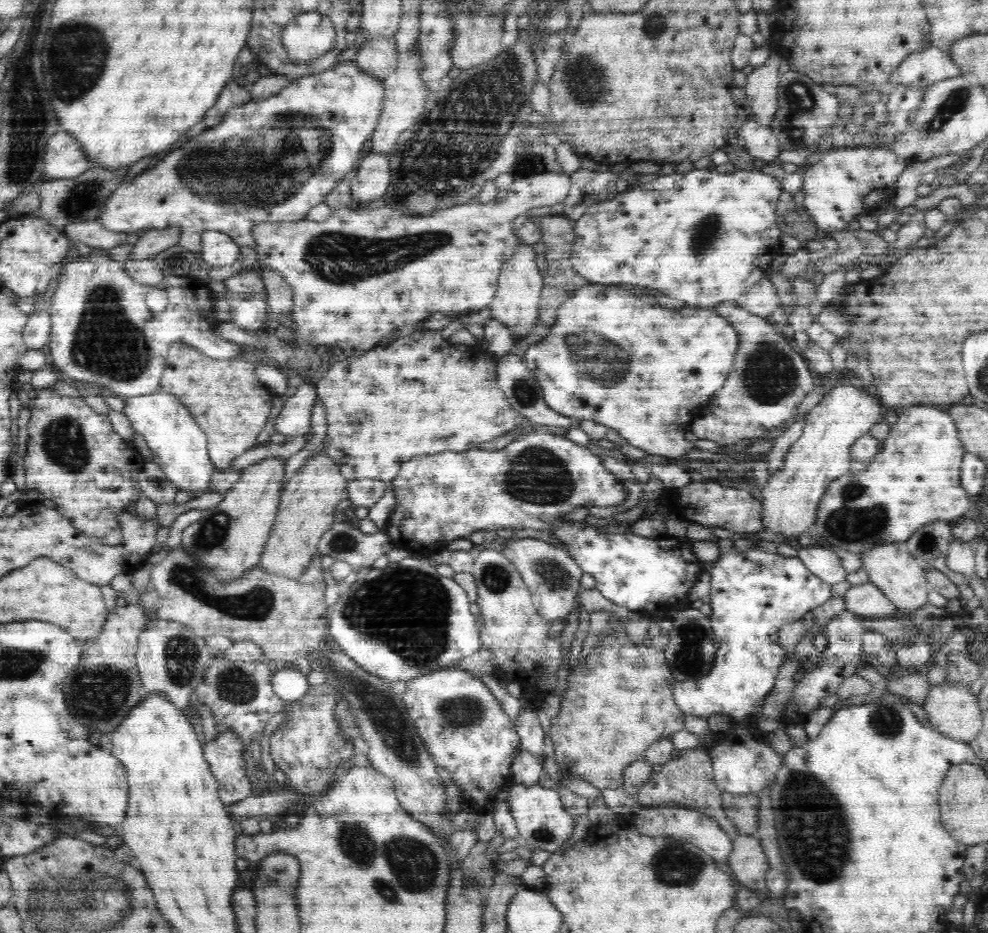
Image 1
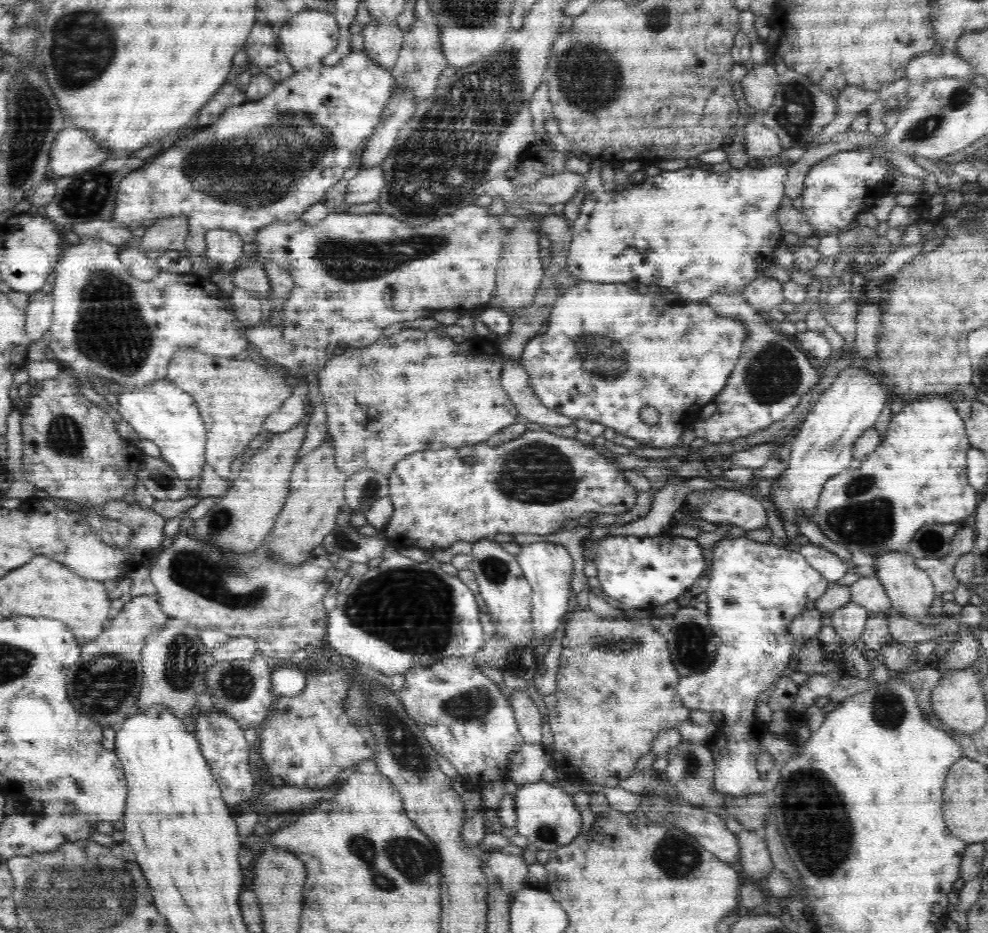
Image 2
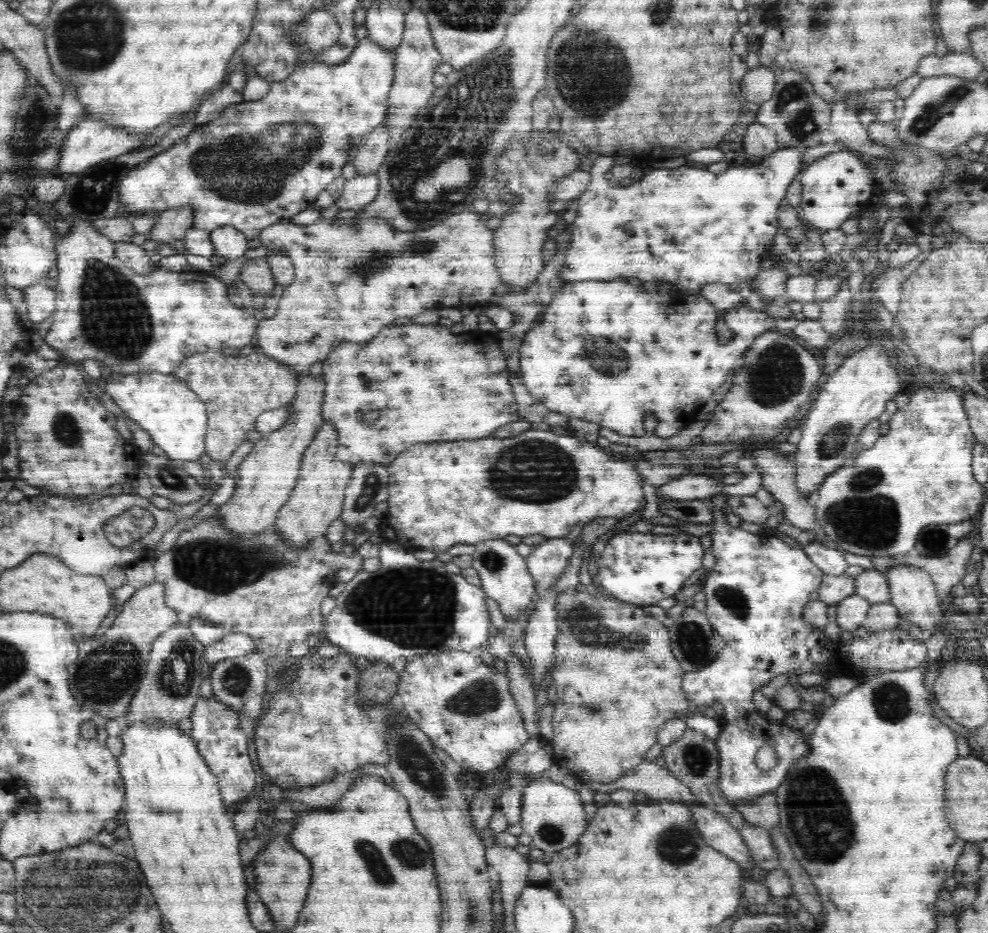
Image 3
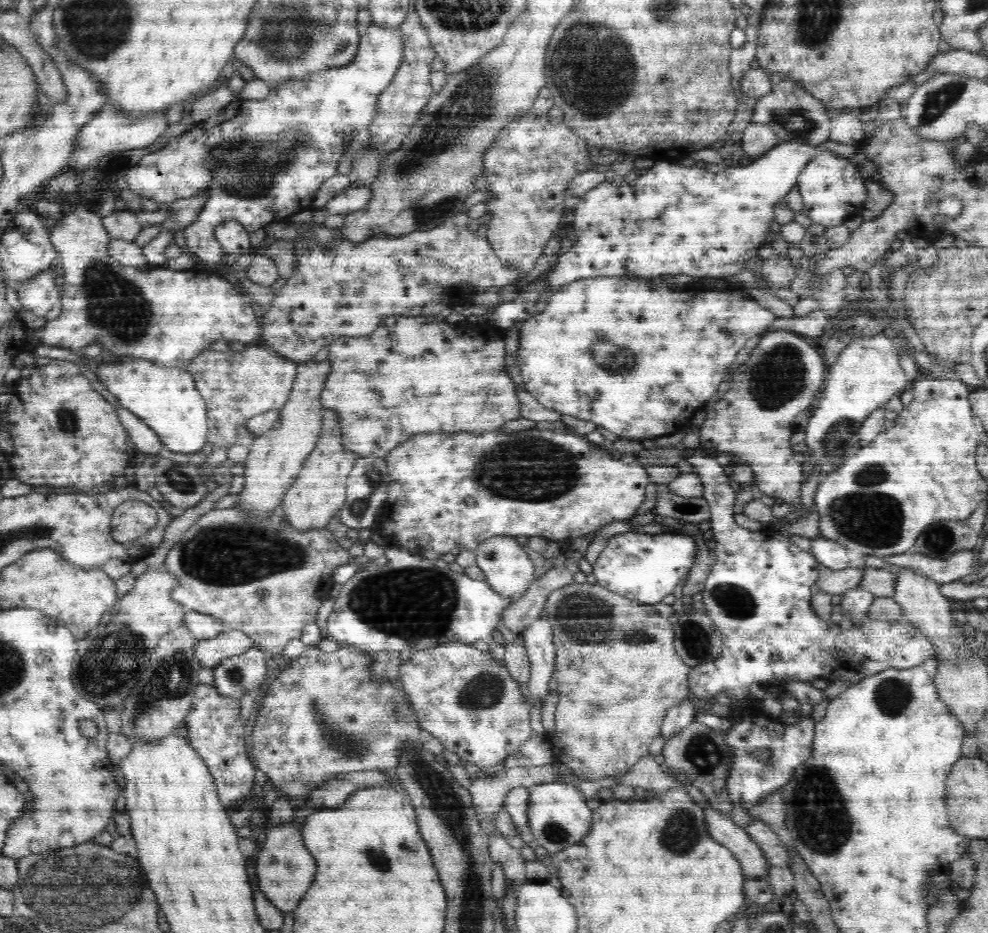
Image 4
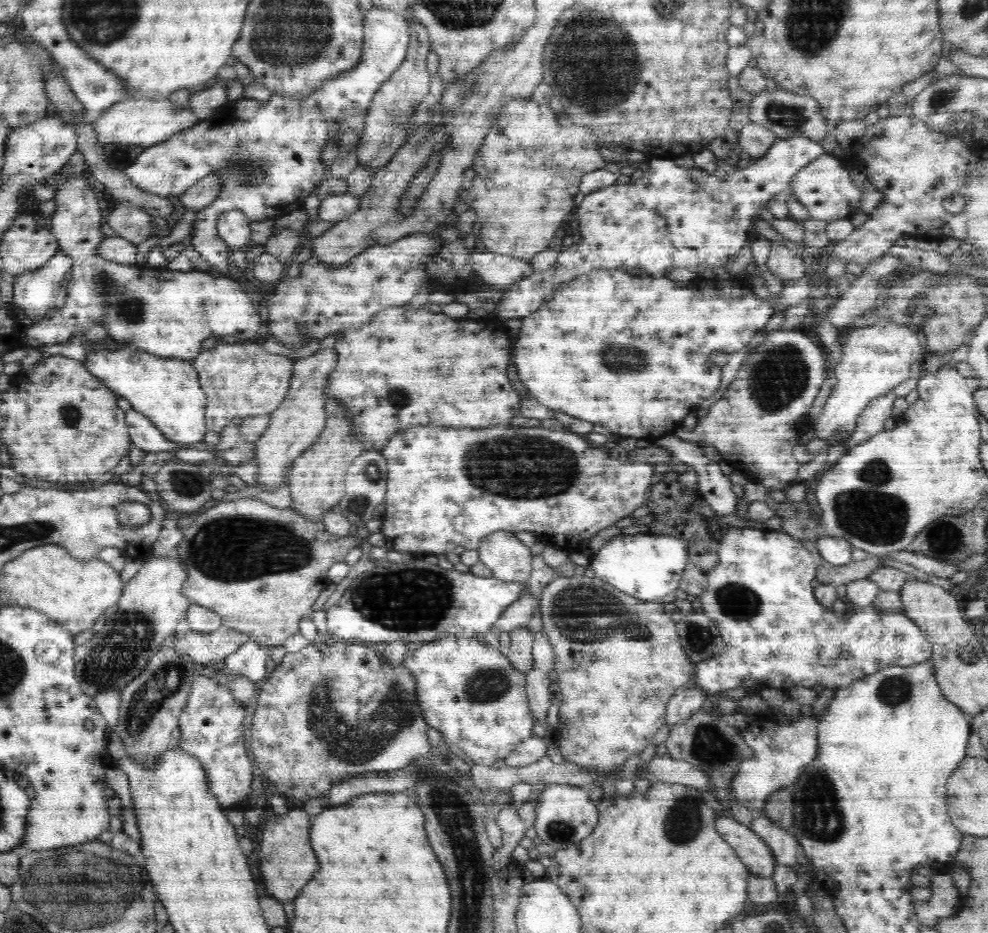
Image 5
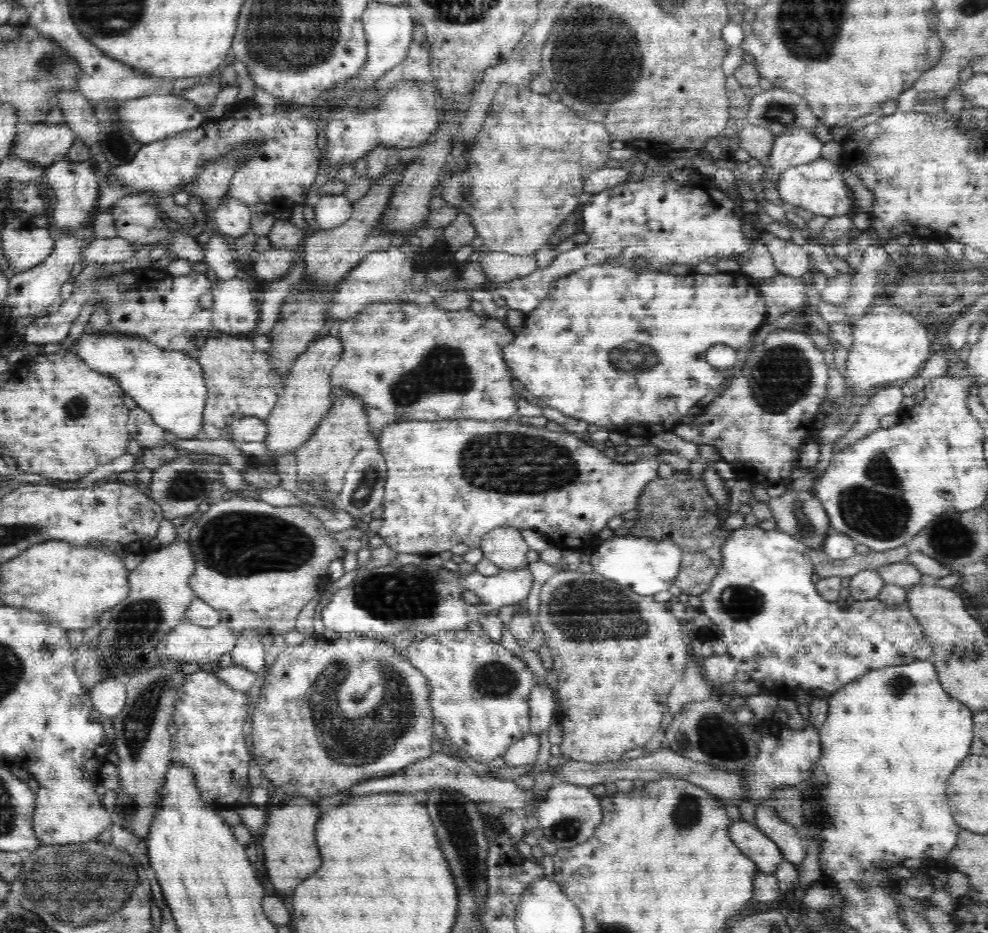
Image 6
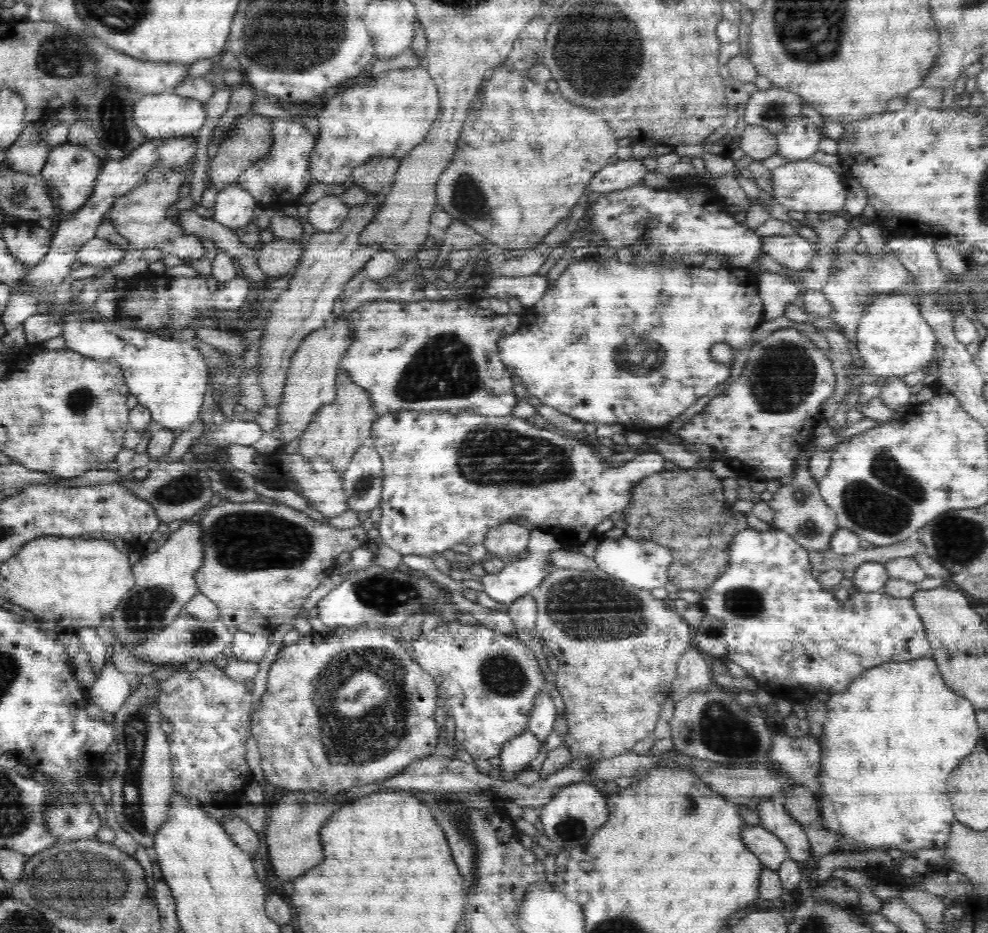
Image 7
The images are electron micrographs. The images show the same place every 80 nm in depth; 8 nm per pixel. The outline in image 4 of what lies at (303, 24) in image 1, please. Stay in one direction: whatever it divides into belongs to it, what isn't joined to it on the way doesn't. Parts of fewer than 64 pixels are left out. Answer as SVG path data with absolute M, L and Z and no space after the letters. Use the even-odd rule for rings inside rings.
M372 22L366 29L365 34L361 36L355 59L352 60L351 63L346 64L346 66L315 72L309 76L309 79L280 83L278 86L271 88L269 95L264 98L264 100L236 98L230 102L230 104L227 104L218 116L208 118L208 120L205 121L194 122L181 137L171 139L170 144L168 144L164 150L152 152L152 154L144 156L144 158L140 160L140 164L134 165L134 168L132 168L125 177L130 191L134 191L134 195L140 197L140 199L150 199L158 203L158 205L163 206L166 203L196 197L203 189L206 189L206 191L210 193L208 202L206 202L206 205L202 208L202 212L200 212L195 222L185 229L184 237L186 239L186 245L188 245L187 252L196 255L200 260L211 265L214 269L220 269L223 266L223 264L220 263L221 257L223 255L226 257L223 253L222 245L220 245L215 236L216 228L220 226L220 224L228 220L235 220L240 223L248 233L252 234L267 225L283 223L287 218L293 215L312 209L314 198L316 198L315 193L322 187L322 184L326 183L326 180L338 174L338 165L340 164L342 154L347 150L350 133L358 130L364 134L368 126L374 122L374 116L378 114L378 96L388 88L388 84L390 84L400 66L403 46L404 43L401 41L401 30L399 30L399 28L382 28Z

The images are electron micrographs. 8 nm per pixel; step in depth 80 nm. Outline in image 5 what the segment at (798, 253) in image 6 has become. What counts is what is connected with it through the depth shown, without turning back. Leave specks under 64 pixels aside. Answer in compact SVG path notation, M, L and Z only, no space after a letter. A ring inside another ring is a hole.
M773 245L765 267L770 274L784 280L796 280L805 276L804 256L798 257L786 246Z

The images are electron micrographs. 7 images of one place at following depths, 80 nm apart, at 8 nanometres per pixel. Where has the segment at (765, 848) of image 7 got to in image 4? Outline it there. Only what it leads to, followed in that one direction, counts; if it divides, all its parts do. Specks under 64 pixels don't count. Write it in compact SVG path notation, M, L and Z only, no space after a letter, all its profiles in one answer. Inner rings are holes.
M712 808L704 809L709 837L730 849L739 860L746 879L766 879L770 866L766 864L761 848L748 836L744 828L736 825L730 815Z

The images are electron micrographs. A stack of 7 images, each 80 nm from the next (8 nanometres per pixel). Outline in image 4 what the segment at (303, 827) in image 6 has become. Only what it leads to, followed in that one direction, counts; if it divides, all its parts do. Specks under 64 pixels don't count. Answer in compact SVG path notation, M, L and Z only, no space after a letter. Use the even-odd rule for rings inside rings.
M294 819L288 823L272 825L261 851L256 853L258 888L282 914L294 913L316 874L314 857L302 842L301 826Z

